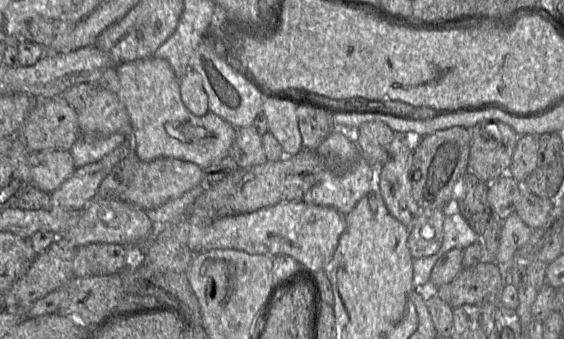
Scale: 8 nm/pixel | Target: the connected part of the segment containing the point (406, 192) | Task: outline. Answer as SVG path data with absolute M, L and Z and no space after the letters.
M395 132L390 145L390 158L379 174L379 191L389 213L410 227L421 209L413 197L409 170L414 142L423 136L416 133Z

